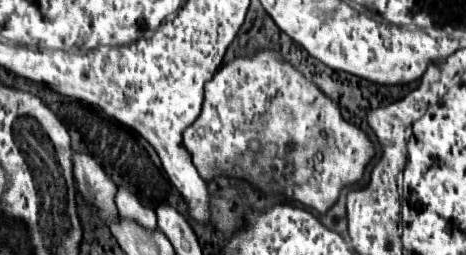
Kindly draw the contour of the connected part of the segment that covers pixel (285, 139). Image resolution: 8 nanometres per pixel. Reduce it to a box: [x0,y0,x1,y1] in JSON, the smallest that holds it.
[184,50,376,214]

